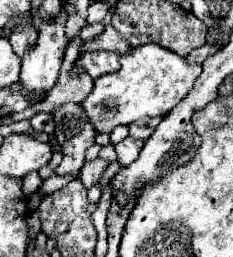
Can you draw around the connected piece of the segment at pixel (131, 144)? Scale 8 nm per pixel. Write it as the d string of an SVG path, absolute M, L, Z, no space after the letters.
M126 137L126 139L120 141L118 145L114 145L114 147L116 147L116 153L118 153L118 163L120 163L120 167L130 165L130 163L138 157L138 153L140 153L140 149L142 149L142 143L144 143L144 141Z

